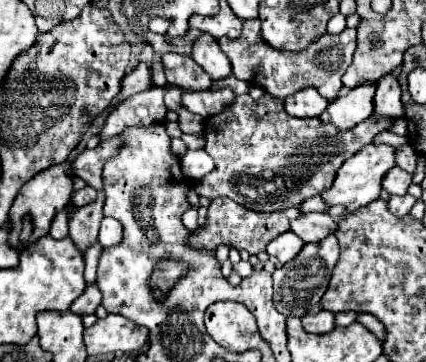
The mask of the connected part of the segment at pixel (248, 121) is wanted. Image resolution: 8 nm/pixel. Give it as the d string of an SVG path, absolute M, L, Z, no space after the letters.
M242 94L224 112L206 120L204 130L208 130L208 140L204 150L214 158L216 168L206 174L206 178L196 182L194 190L210 200L218 196L232 198L240 206L256 212L276 212L300 206L304 200L320 196L322 190L330 188L330 182L334 182L334 174L338 174L338 166L342 166L346 158L352 158L362 146L372 144L374 136L390 130L392 124L394 118L378 118L376 114L372 114L366 122L360 122L350 130L334 130L334 126L324 124L320 118L288 116L284 110L284 102L280 98L272 98L270 94L264 94L260 100L252 100L250 94Z

